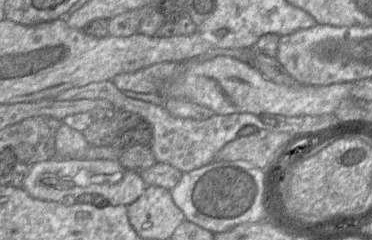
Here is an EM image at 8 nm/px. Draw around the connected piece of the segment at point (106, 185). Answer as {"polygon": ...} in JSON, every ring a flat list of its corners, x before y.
{"polygon":[[52,158,34,163,24,169,22,188,33,198,60,202,67,195,97,194,104,197,109,205,125,205,136,201,148,186,140,173,121,166,118,161,96,159]]}

